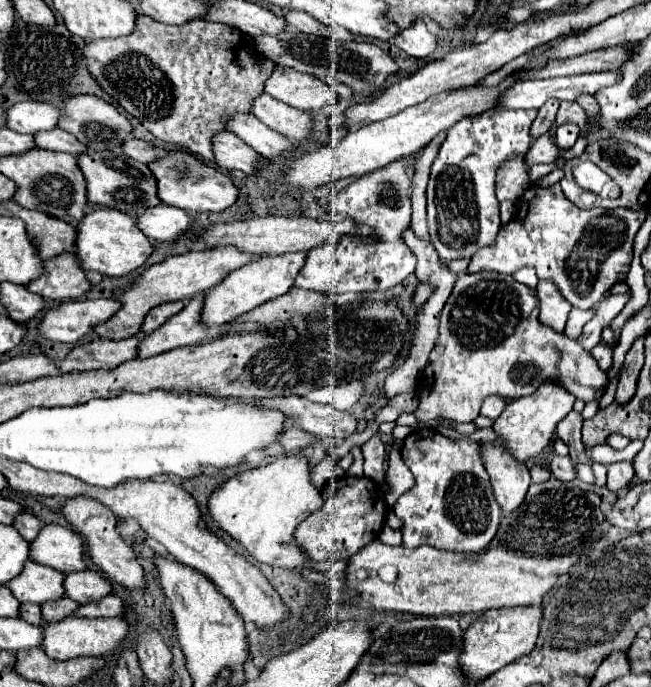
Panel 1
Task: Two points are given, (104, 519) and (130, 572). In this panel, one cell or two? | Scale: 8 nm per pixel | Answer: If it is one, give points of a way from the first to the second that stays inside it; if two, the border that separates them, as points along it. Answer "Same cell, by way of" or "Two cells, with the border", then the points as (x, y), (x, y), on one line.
Same cell, by way of (93, 538)

